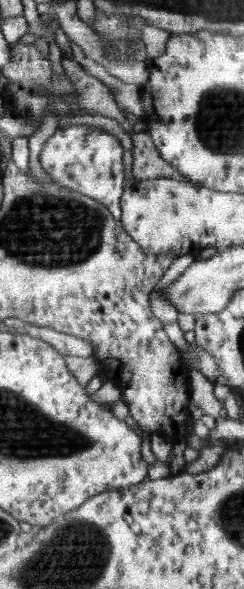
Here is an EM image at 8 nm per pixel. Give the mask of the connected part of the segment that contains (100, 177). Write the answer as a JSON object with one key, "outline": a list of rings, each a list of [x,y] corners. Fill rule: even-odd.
{"outline":[[[88,124],[72,125],[63,129],[57,128],[43,145],[39,161],[53,181],[99,200],[111,210],[115,219],[121,220],[121,202],[128,181],[123,170],[123,151],[123,145],[115,135]]]}

